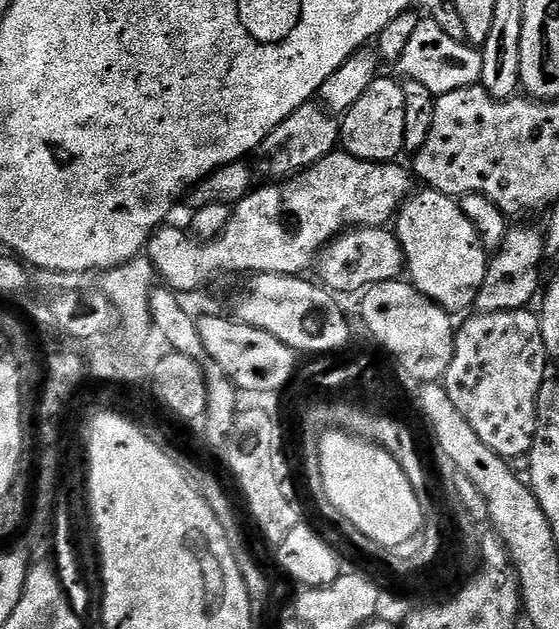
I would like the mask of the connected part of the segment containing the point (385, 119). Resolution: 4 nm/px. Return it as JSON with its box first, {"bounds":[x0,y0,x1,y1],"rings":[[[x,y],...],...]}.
{"bounds":[340,76,404,162],"rings":[[[379,76],[375,82],[368,84],[368,92],[364,92],[364,96],[360,96],[360,100],[356,100],[356,104],[352,104],[352,108],[347,110],[340,118],[340,146],[345,153],[356,156],[365,162],[394,162],[397,159],[398,153],[403,153],[404,150],[404,92],[402,91],[402,82],[386,78],[386,76]]]}

